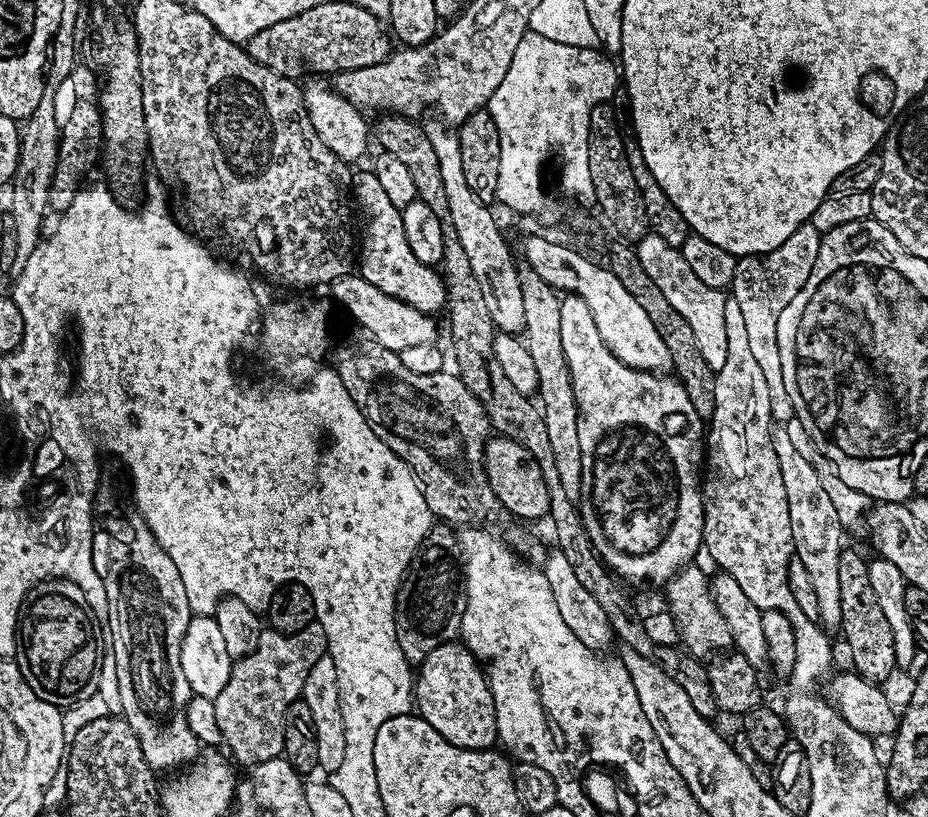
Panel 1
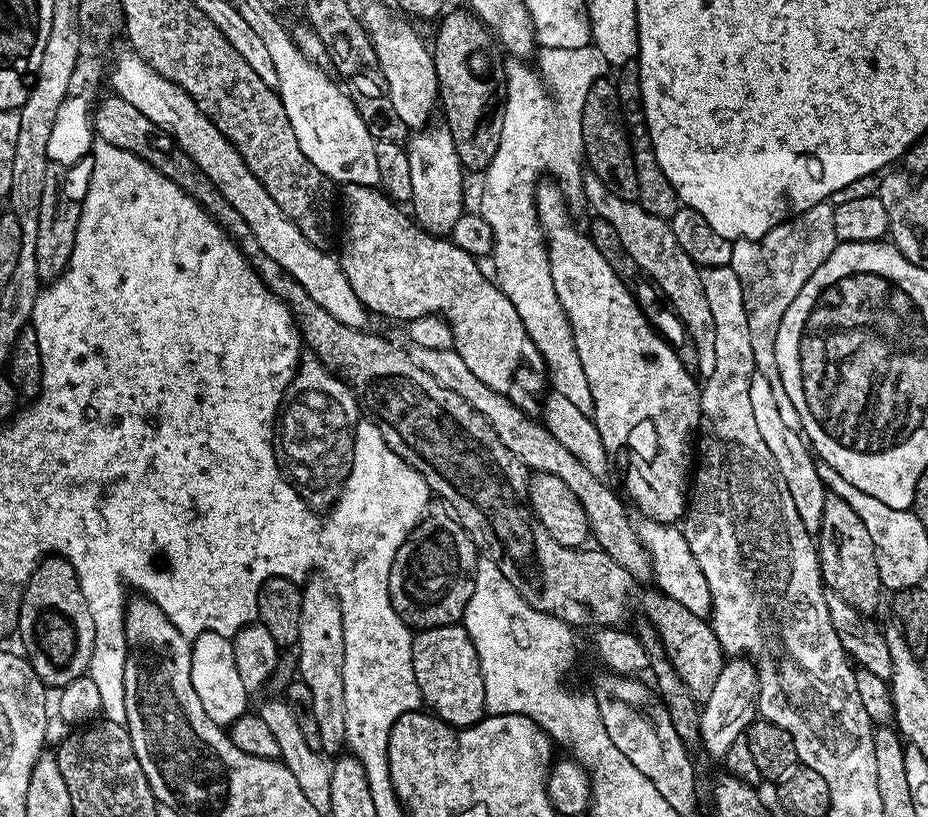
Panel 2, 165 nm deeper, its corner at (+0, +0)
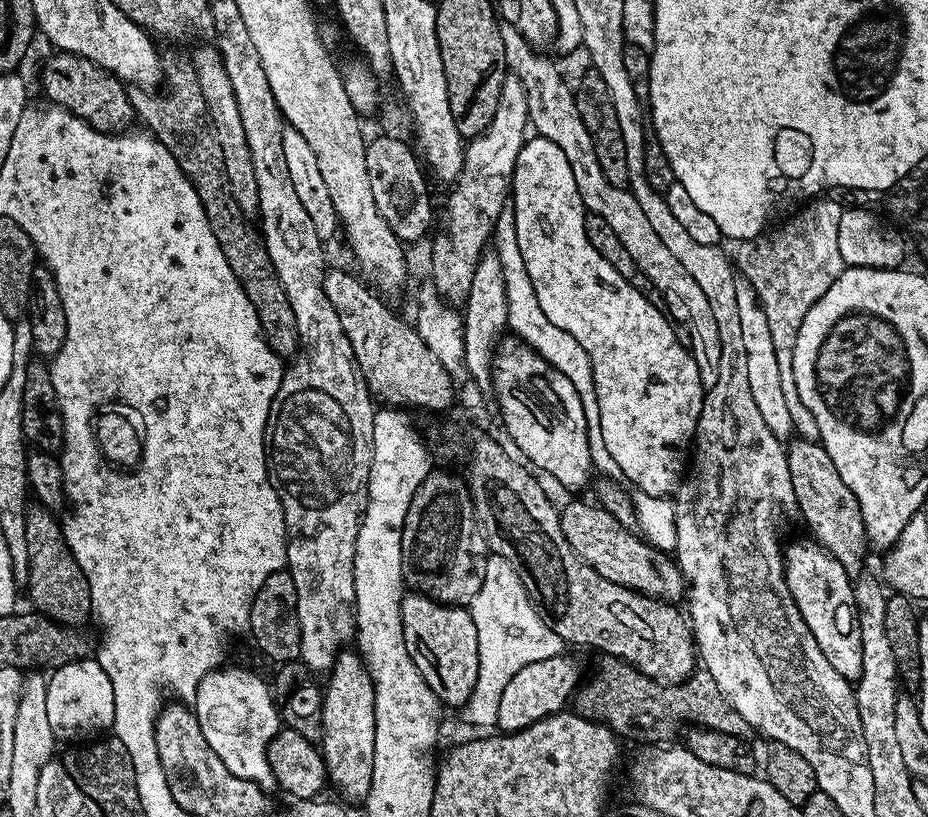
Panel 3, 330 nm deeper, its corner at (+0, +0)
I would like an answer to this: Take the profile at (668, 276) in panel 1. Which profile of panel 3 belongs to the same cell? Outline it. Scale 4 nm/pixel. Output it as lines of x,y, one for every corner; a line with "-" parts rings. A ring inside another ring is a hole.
504,24
500,33
504,43
504,63
511,75
522,82
522,90
526,90
531,127
539,135
554,142
562,150
562,154
566,154
566,162
570,162
570,170
574,170
574,186
578,186
578,194
585,209
606,218
610,230
618,234
618,242
626,246
626,254
630,254
630,258
644,271
649,282
664,295
665,301
671,304
672,300
677,314
692,323
696,341
690,344
690,351
698,366
700,381
704,383
705,389
712,388
714,382
718,382
720,343
718,326
714,322
714,314
710,314
710,302
706,302
706,294
702,294
698,282
694,282
694,278
690,278
690,274
682,270
682,262
678,262
678,258
674,258
674,254
666,250
662,238
654,234
650,218
642,214
642,206
638,206
631,191
627,187
613,188
602,174
602,166
598,166
598,158
594,154
594,142
578,114
573,89
560,77
559,70
544,57
543,51
533,48
521,32
514,30
514,26

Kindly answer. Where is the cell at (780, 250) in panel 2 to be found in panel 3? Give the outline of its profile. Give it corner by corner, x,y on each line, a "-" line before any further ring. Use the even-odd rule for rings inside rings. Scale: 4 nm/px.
827,198
813,199
791,217
793,220
789,224
784,224
781,228
769,227
754,238
739,241
737,248
740,249
737,250
736,256
734,252
734,264
739,275
752,287
766,314
766,323
770,326
771,343
774,345
774,355
778,358
778,371
782,374
782,394
786,406
790,409
792,430
802,440
819,441
820,431
818,422
814,422
814,414
810,414
810,410
802,406
802,398
798,398
798,386
794,386
794,342
798,340
798,326
802,326
802,318
806,316
806,310
810,310
810,306
814,306
814,302
822,298
822,294
843,274
846,267
841,251
838,250
838,222
841,221
843,212
844,208
838,202

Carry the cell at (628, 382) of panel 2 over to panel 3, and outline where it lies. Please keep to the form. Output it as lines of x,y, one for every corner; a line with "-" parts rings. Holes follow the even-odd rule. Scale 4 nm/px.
536,134
525,139
522,150
518,154
518,162
514,166
510,189
510,211
512,220
516,223
518,250
522,254
522,262
526,266
526,274
530,274
534,294
538,294
538,306
542,306
542,314
546,314
546,318
550,318
550,322
554,322
554,326
566,330
566,334
570,334
570,338
576,339
578,346
582,346
582,350
586,350
586,354
590,358
594,395
598,402
598,410
595,415
600,419
600,440
604,443
609,458
620,467
621,474
634,487
641,488
645,492
643,494
645,497
671,497
686,475
686,461
689,459
690,449
694,444
696,423
702,414
706,395
704,383
700,381
698,366
694,362
691,351
682,341
676,340
676,332
672,329
671,322
660,313
661,309
648,301
626,278
622,278
622,274
618,274
615,266
606,258
602,258
602,254
598,254
598,250
594,250
594,246
590,246
590,238
586,238
586,226
584,225
586,209
578,194
578,186
574,186
574,170
570,170
570,162
566,162
566,154
562,154
562,150
544,136

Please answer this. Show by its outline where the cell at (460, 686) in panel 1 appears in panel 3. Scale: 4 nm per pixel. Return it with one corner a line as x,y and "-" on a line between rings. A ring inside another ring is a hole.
409,591
400,599
402,638
418,674
434,690
441,705
459,709
478,682
478,630
471,611
464,606
440,604
420,592

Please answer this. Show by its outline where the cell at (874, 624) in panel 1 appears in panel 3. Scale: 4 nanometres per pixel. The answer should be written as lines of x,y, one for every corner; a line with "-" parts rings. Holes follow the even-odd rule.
796,438
787,445
786,451
794,504
800,507
800,516
812,531
811,539
836,558
849,576
859,577
864,551
869,551
870,545
858,498
854,498
850,486
842,482
842,474
838,474
834,462
830,462
830,454
826,454
823,444

